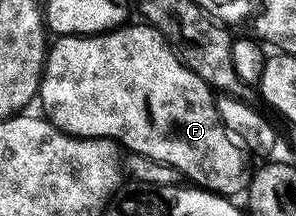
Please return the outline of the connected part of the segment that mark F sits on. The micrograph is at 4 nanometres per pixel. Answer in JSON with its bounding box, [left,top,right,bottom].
[39,23,251,198]

